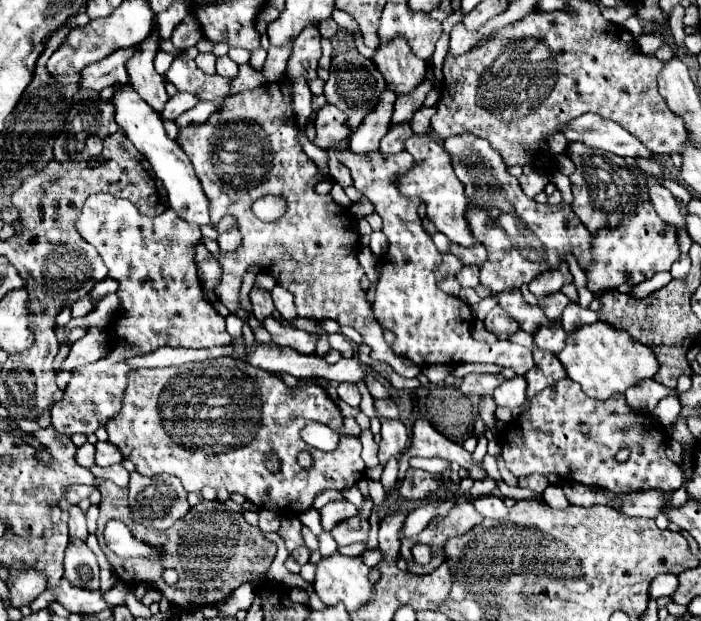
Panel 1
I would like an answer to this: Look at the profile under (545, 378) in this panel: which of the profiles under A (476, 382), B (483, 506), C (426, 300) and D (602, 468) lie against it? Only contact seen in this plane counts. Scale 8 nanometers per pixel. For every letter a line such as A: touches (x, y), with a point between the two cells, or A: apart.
A: apart
B: apart
C: touches (533, 363)
D: touches (541, 390)

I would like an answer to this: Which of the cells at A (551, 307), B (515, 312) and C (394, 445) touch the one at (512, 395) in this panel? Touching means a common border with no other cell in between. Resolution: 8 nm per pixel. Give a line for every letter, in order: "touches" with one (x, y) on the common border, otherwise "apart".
A: apart
B: apart
C: apart

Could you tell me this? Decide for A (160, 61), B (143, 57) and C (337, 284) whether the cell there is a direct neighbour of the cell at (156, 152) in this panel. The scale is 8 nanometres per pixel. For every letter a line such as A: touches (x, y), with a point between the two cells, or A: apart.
A: apart
B: touches (144, 99)
C: touches (197, 177)

